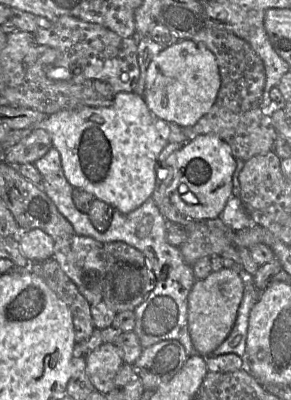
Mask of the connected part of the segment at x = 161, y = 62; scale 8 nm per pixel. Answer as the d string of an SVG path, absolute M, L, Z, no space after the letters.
M181 39L151 60L143 98L156 118L190 128L215 105L220 86L219 68L213 53L204 43Z

